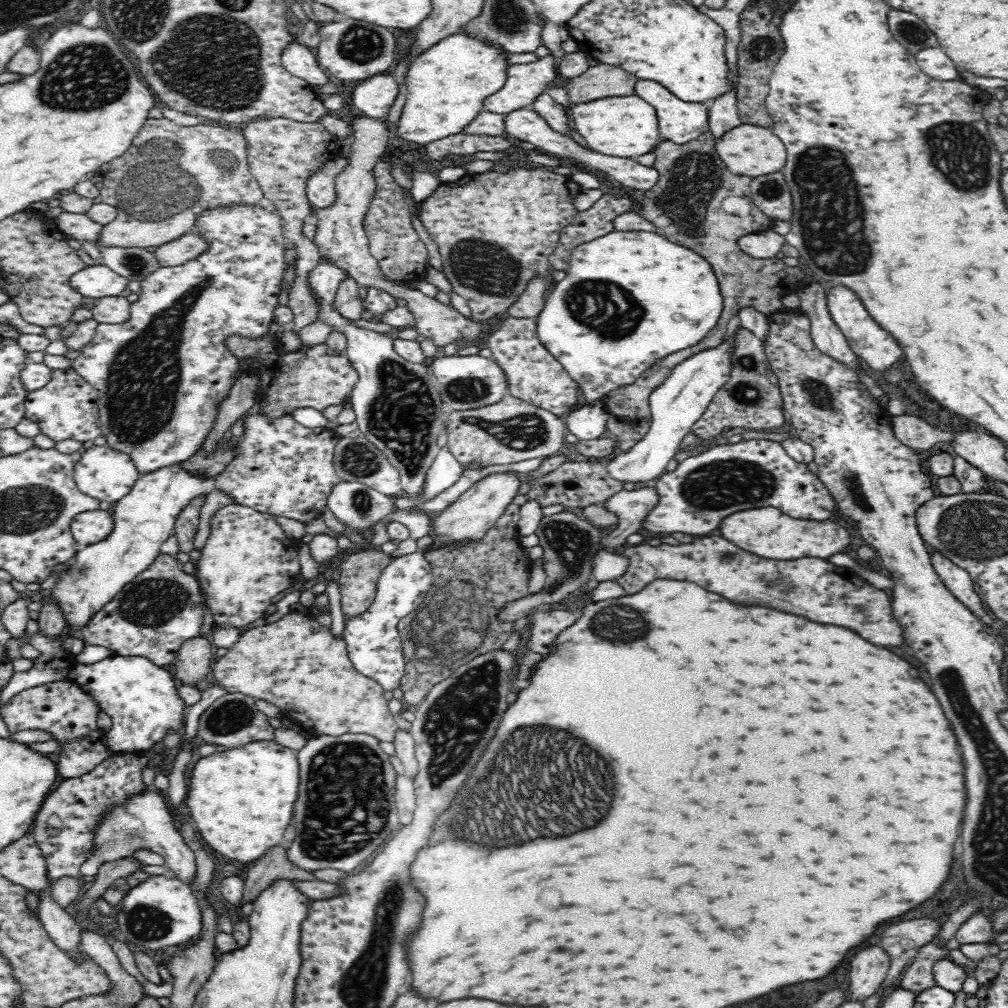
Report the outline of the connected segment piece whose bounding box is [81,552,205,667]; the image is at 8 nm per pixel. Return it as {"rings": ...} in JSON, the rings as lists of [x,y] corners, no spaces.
{"rings":[[[161,552],[146,570],[140,572],[132,582],[125,584],[100,612],[90,618],[81,628],[82,638],[86,644],[103,646],[116,656],[143,656],[162,667],[176,660],[184,642],[201,635],[204,609],[201,586],[195,575],[182,571],[176,556]]]}

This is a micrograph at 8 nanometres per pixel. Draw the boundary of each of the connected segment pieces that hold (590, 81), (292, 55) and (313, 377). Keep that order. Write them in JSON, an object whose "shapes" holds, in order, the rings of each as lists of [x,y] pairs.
{"shapes":[[[[599,63],[561,85],[570,97],[570,105],[575,105],[604,97],[634,95],[637,79],[637,76],[616,65]]],[[[293,39],[284,48],[281,61],[290,74],[304,79],[308,84],[320,87],[333,80],[328,72],[318,64],[314,51],[298,39]]],[[[266,334],[260,338],[228,337],[224,342],[225,346],[231,351],[231,354],[237,356],[239,361],[251,359],[248,367],[248,374],[258,376],[257,400],[261,410],[258,414],[265,414],[270,418],[279,418],[280,416],[292,416],[294,410],[300,408],[312,408],[316,411],[324,411],[332,405],[344,406],[350,402],[351,390],[358,382],[358,372],[352,367],[350,360],[346,356],[328,356],[327,350],[330,349],[326,342],[317,346],[302,346],[297,352],[286,353],[282,350],[281,342],[274,337]]]]}

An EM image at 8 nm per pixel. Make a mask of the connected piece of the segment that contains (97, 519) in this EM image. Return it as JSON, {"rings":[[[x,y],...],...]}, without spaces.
{"rings":[[[90,510],[76,514],[70,526],[78,546],[85,547],[104,540],[114,528],[114,519],[111,510]]]}

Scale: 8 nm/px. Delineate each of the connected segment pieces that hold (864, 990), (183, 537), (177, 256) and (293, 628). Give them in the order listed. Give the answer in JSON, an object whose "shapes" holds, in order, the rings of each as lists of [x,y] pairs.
{"shapes":[[[[868,946],[852,956],[850,985],[846,999],[864,1002],[879,989],[886,978],[891,958],[880,946]]],[[[200,495],[191,500],[180,512],[175,524],[175,534],[179,542],[179,551],[189,553],[195,549],[194,539],[198,532],[200,510],[206,496]]],[[[190,231],[176,240],[156,247],[154,253],[160,267],[180,266],[196,258],[208,245],[203,236]]],[[[304,611],[300,613],[290,612],[282,619],[273,623],[244,630],[240,640],[237,640],[236,644],[233,644],[224,656],[217,658],[216,663],[212,666],[211,672],[214,678],[216,678],[216,682],[218,682],[220,686],[223,686],[228,693],[240,693],[254,699],[266,700],[270,702],[270,704],[282,708],[282,710],[290,710],[290,714],[292,714],[292,718],[294,718],[293,721],[303,724],[304,728],[315,730],[315,732],[320,735],[337,737],[346,733],[369,734],[379,738],[381,741],[393,742],[396,731],[400,729],[396,721],[396,716],[394,717],[394,715],[390,713],[390,709],[388,709],[388,700],[382,695],[385,690],[374,679],[368,678],[356,670],[353,662],[349,659],[347,646],[343,637],[334,639],[330,634],[330,628],[322,626],[316,619],[311,619],[309,616],[306,616]]]]}

